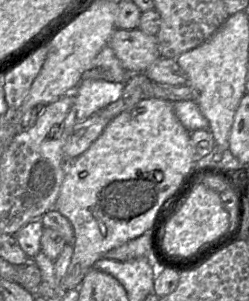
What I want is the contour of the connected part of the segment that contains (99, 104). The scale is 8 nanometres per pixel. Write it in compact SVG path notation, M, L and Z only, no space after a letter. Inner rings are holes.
M82 79L76 87L76 119L83 122L102 108L117 101L125 84L100 79Z

